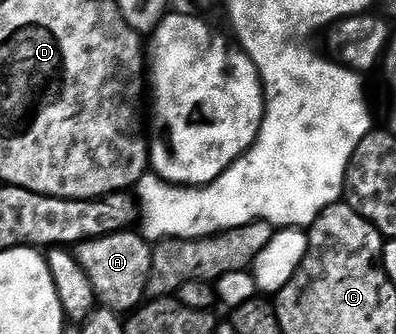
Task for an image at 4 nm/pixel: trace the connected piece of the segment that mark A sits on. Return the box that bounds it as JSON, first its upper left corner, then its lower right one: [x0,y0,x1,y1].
[75,232,155,315]

